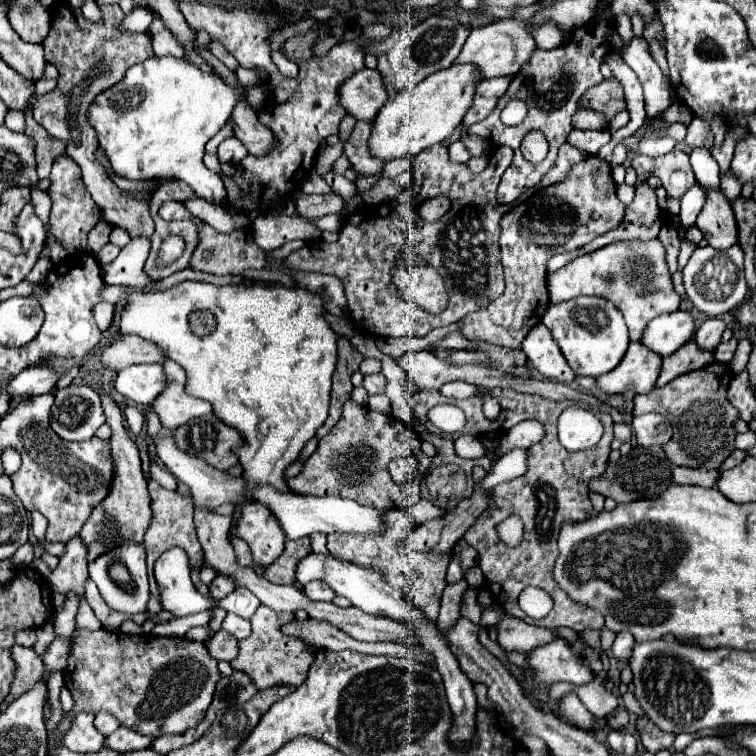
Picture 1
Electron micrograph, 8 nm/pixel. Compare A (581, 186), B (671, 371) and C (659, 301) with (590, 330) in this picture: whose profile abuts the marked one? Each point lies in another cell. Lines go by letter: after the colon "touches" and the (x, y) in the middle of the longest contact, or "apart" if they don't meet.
A: touches (545, 312)
B: apart
C: touches (603, 298)

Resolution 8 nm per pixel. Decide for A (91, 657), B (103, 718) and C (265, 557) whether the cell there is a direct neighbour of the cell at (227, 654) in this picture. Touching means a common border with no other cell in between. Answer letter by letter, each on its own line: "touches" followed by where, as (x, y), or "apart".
A: touches (210, 653)
B: apart
C: apart

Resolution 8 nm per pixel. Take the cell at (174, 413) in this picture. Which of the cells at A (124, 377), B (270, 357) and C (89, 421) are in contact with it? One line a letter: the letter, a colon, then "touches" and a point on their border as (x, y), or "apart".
A: touches (164, 386)
B: touches (185, 384)
C: apart

